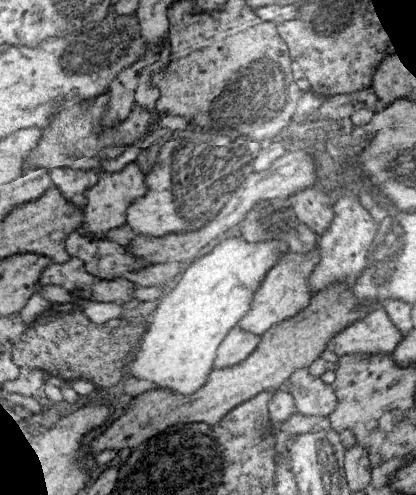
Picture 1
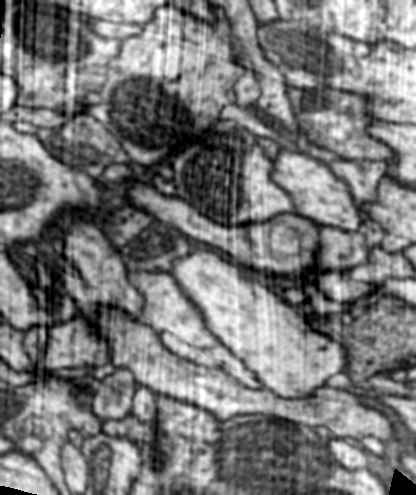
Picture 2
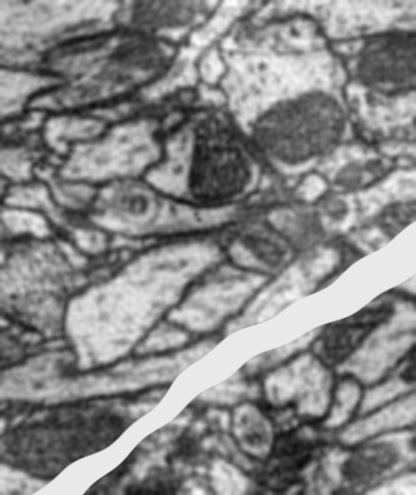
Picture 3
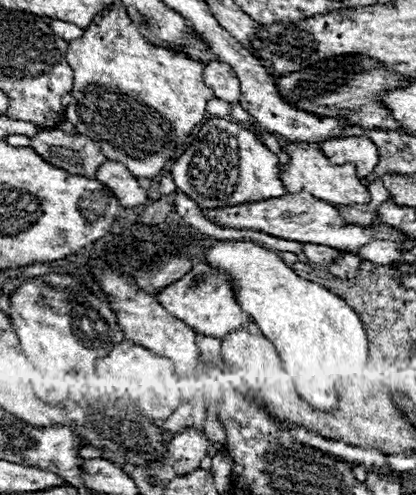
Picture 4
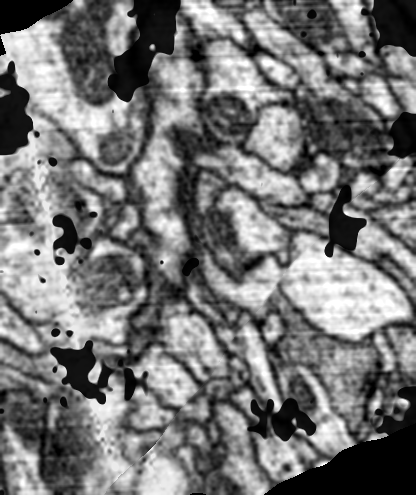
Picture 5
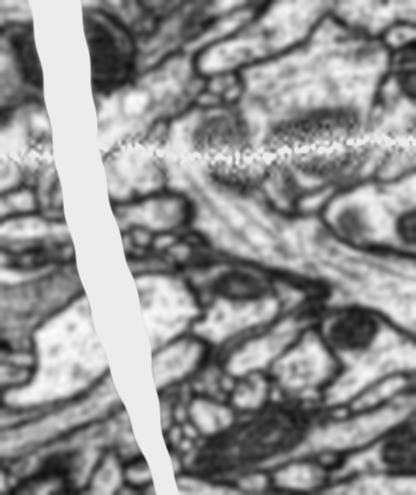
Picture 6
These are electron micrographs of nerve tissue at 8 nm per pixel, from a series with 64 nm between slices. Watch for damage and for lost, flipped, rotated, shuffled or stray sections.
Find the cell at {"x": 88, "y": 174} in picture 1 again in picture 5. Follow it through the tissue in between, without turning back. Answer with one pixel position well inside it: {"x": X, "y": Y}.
{"x": 149, "y": 413}

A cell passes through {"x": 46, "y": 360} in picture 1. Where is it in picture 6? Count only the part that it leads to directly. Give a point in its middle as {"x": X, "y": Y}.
{"x": 13, "y": 314}

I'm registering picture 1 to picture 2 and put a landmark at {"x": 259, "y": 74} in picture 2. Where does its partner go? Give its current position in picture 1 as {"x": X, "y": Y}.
{"x": 131, "y": 79}

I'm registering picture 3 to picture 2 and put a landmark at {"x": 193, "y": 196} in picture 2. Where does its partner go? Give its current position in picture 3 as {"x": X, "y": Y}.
{"x": 237, "y": 192}

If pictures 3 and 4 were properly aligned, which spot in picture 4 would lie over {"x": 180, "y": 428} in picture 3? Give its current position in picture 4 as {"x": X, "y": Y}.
{"x": 221, "y": 427}

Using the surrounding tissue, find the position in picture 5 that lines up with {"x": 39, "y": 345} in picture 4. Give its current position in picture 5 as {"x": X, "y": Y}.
{"x": 225, "y": 58}

